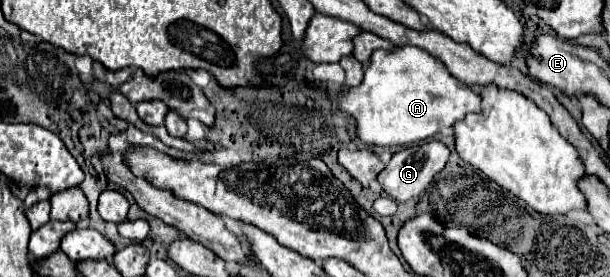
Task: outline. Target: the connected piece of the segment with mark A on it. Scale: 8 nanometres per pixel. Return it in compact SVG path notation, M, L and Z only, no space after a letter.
M396 47L396 51L378 49L372 53L364 79L356 87L342 89L338 93L338 109L356 121L356 135L362 143L368 145L410 145L424 141L438 133L440 125L452 125L454 121L462 121L468 111L480 111L480 95L476 95L470 87L456 81L446 67L418 47Z

